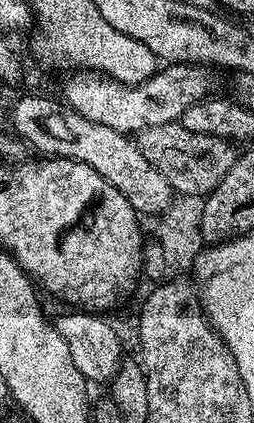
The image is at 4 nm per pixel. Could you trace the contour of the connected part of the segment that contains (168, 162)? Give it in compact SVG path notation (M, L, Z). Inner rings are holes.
M170 121L157 127L148 127L137 134L141 155L165 175L176 194L206 197L214 191L217 183L225 179L229 167L233 167L237 149L225 137L214 137L212 133L201 133L198 128L188 127L179 121Z

